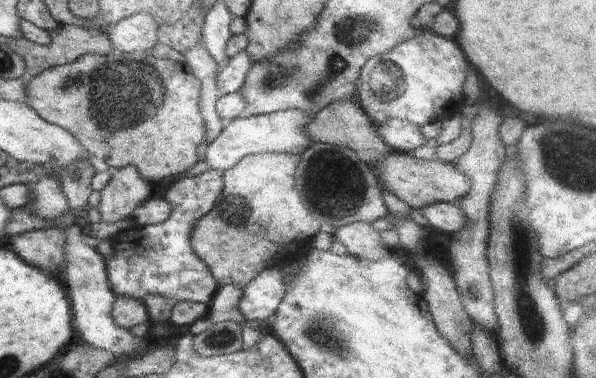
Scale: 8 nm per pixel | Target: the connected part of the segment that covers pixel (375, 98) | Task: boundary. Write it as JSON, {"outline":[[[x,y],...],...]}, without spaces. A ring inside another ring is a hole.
{"outline":[[[423,31],[393,47],[387,54],[367,60],[359,74],[360,80],[367,82],[365,86],[369,88],[363,88],[359,100],[365,102],[367,114],[377,122],[403,119],[418,127],[431,121],[442,122],[453,112],[458,114],[462,110],[466,70],[467,60],[455,40]],[[451,100],[455,102],[454,106]]]}

